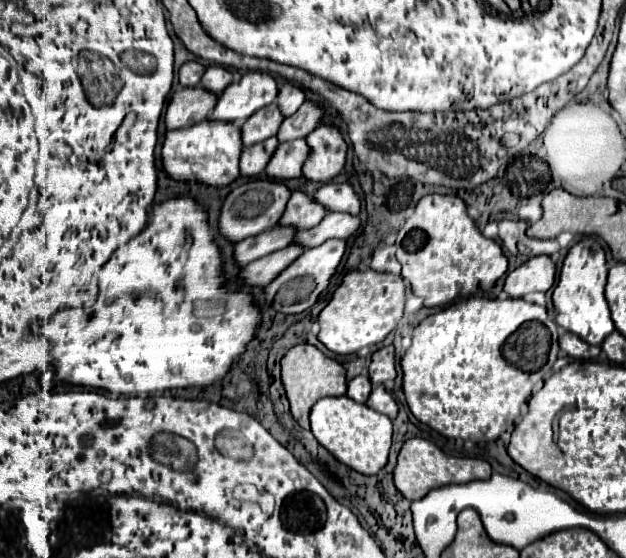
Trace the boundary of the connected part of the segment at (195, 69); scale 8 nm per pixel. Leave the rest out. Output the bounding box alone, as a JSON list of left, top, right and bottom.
[179,61,205,87]

